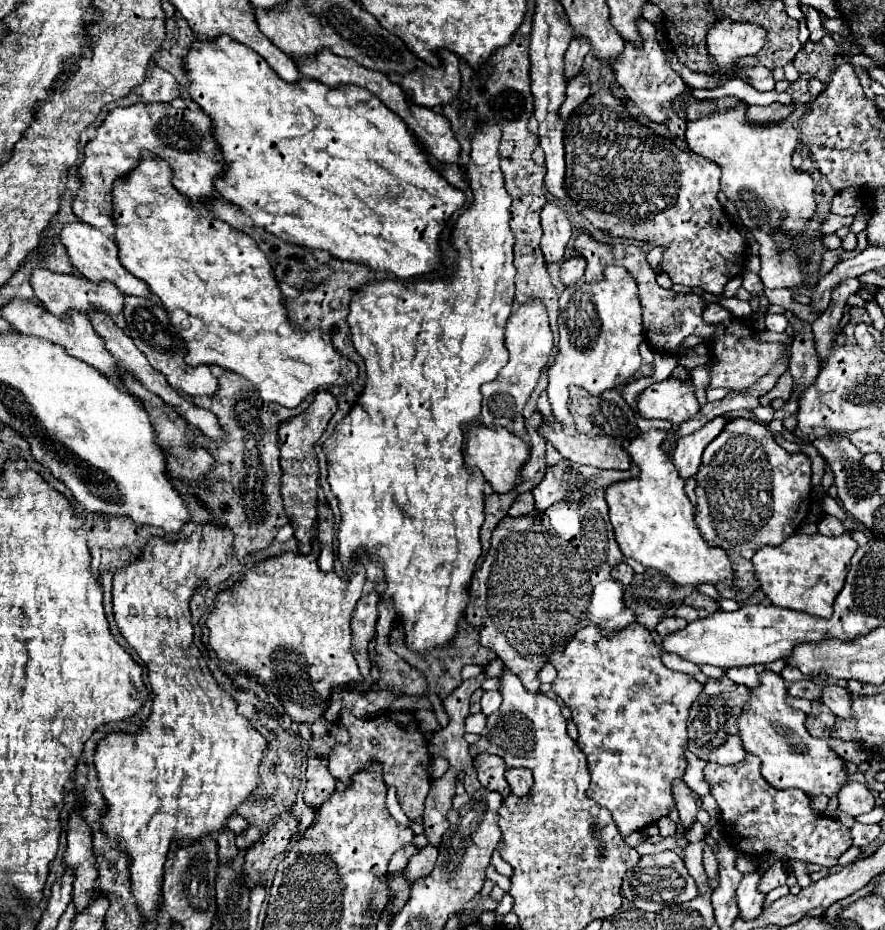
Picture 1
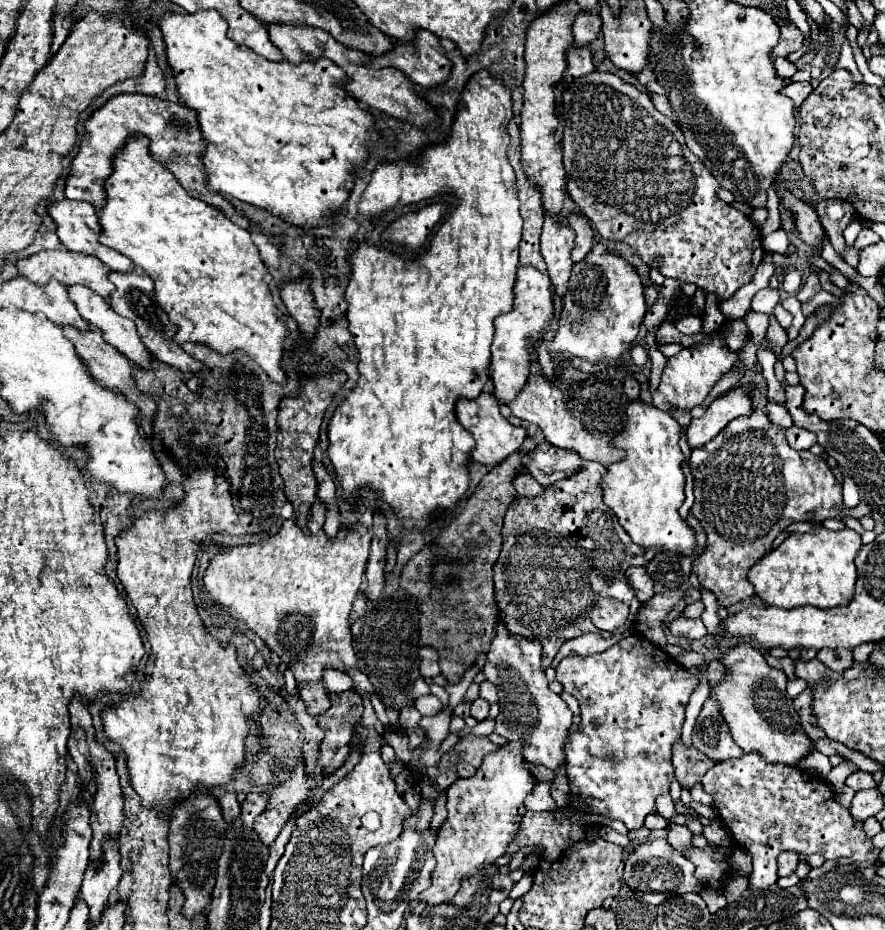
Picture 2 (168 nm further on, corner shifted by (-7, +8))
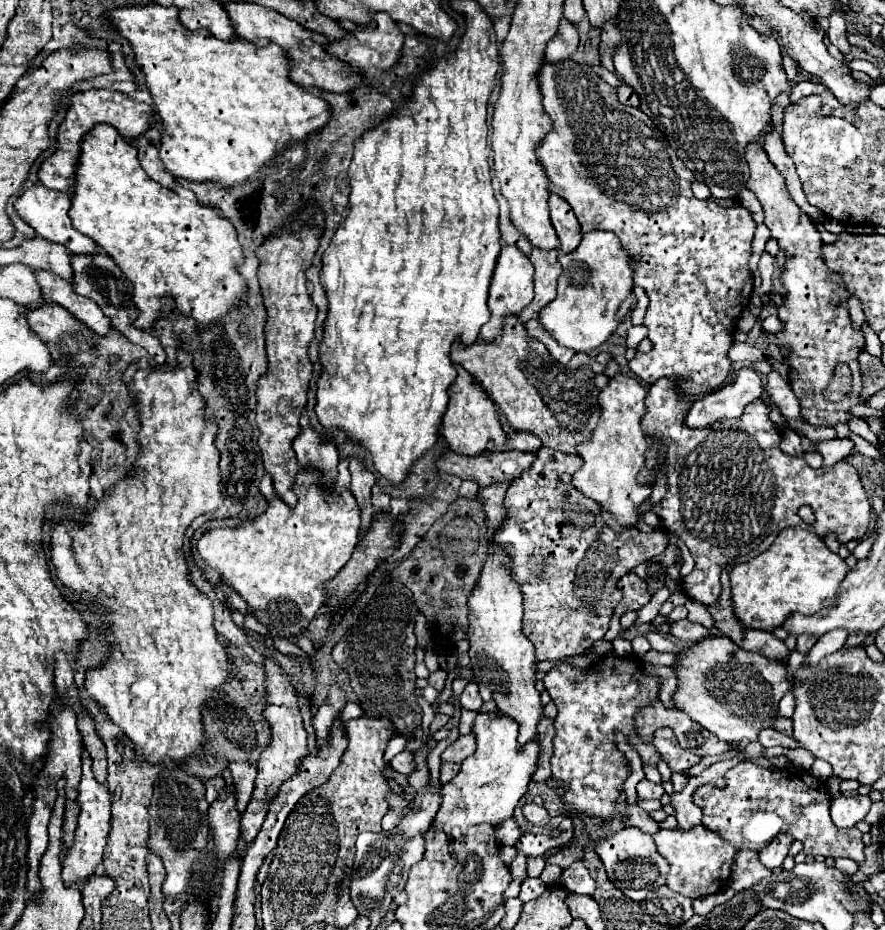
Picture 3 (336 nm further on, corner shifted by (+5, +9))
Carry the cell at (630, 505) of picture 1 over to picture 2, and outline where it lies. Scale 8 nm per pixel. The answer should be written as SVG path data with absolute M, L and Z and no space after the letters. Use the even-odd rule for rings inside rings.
M642 399L630 401L626 415L628 415L626 429L622 433L618 433L612 441L614 447L624 449L626 455L622 461L608 467L606 475L600 481L604 503L614 511L614 515L618 517L618 523L626 529L626 533L632 537L632 541L636 545L640 545L644 549L658 547L662 551L674 551L680 555L702 553L702 549L696 547L694 529L688 527L688 523L684 523L678 515L678 509L684 503L684 473L680 467L680 463L684 461L684 455L678 445L678 441L680 441L678 421L674 421L670 413L660 411L658 407L654 407L652 403L646 403Z

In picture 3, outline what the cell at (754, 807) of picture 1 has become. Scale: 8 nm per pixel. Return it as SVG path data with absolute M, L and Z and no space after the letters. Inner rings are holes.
M742 760L734 768L726 772L726 786L716 788L712 784L704 784L694 792L694 804L702 808L702 824L714 832L722 840L740 850L764 850L778 834L792 834L794 840L804 844L804 852L810 856L832 856L832 858L852 858L854 862L864 862L864 842L860 830L844 830L838 828L830 818L830 794L824 788L824 782L814 778L804 768L764 768L754 764L752 760Z

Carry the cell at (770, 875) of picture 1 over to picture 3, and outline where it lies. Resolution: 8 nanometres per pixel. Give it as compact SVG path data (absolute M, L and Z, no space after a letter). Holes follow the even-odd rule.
M786 834L774 838L774 840L760 852L760 862L762 862L768 870L774 870L774 868L782 866L782 860L786 858L788 848L790 848L792 842L794 842L794 838L792 838L792 836L786 836Z

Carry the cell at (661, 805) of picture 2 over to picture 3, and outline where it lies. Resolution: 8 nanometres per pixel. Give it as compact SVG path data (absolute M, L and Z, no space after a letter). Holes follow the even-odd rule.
M646 778L636 786L636 790L638 790L638 796L640 796L642 800L648 800L648 798L660 798L660 796L664 794L664 788L662 788L660 784L654 784L654 782L646 780Z

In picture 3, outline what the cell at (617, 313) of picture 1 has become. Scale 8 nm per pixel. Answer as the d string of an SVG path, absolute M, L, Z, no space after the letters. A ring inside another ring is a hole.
M588 232L584 234L582 242L574 252L560 254L558 260L562 264L562 274L558 278L558 296L548 306L542 308L542 312L538 314L538 322L564 348L572 348L576 352L594 350L614 334L618 324L632 308L634 284L632 284L632 266L628 252L620 248L620 240L612 232Z

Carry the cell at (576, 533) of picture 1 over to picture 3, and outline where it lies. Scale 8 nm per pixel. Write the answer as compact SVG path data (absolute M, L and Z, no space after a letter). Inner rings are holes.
M542 446L536 454L534 464L516 478L504 496L506 518L494 532L492 542L506 550L508 568L512 578L520 584L524 596L524 620L522 632L536 646L536 660L554 660L562 656L576 656L590 648L596 640L604 638L608 632L608 622L614 614L614 608L622 600L616 582L630 570L634 570L644 560L658 556L668 546L668 538L664 532L654 530L652 534L644 534L638 528L630 528L630 532L614 532L600 516L598 504L586 498L572 486L572 476L582 468L582 458L556 452L552 448Z

